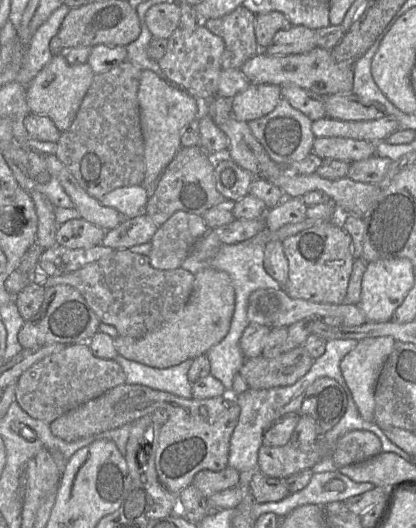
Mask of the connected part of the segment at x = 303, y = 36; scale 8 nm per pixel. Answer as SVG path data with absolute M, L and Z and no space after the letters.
M290 25L278 31L271 43L261 51L269 55L295 55L316 47L315 30L302 25Z

